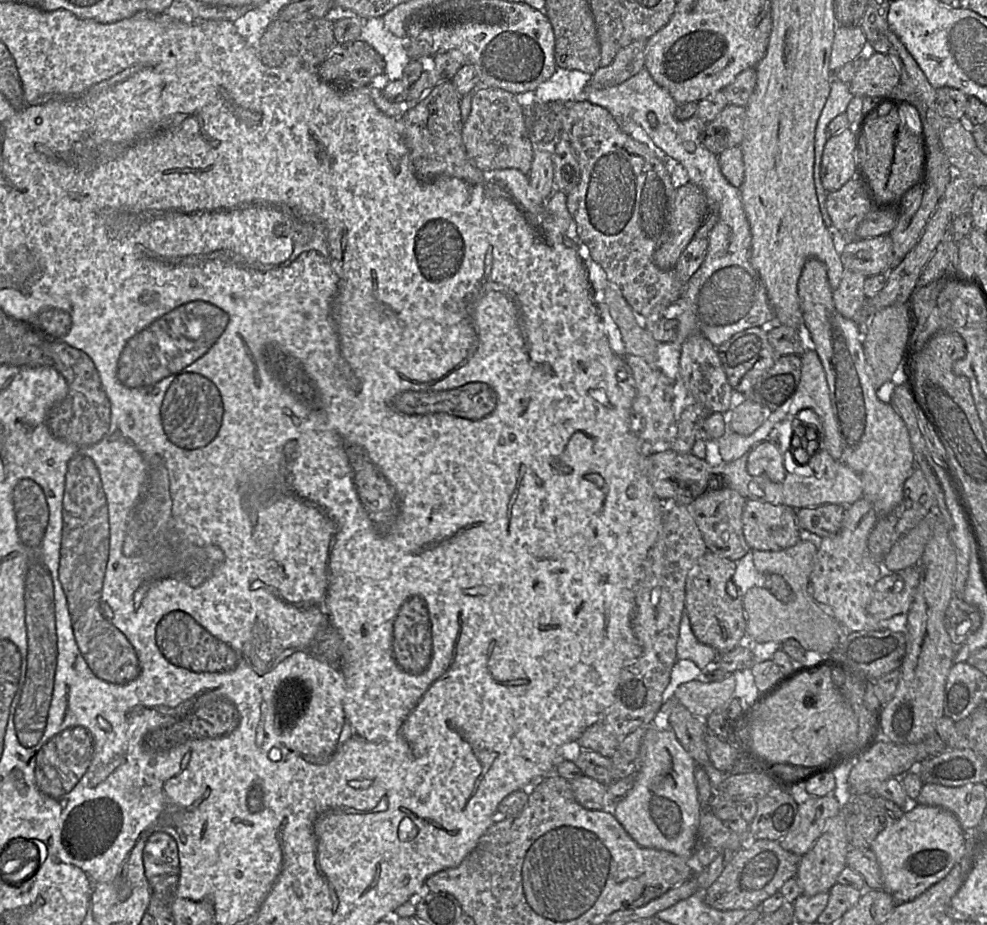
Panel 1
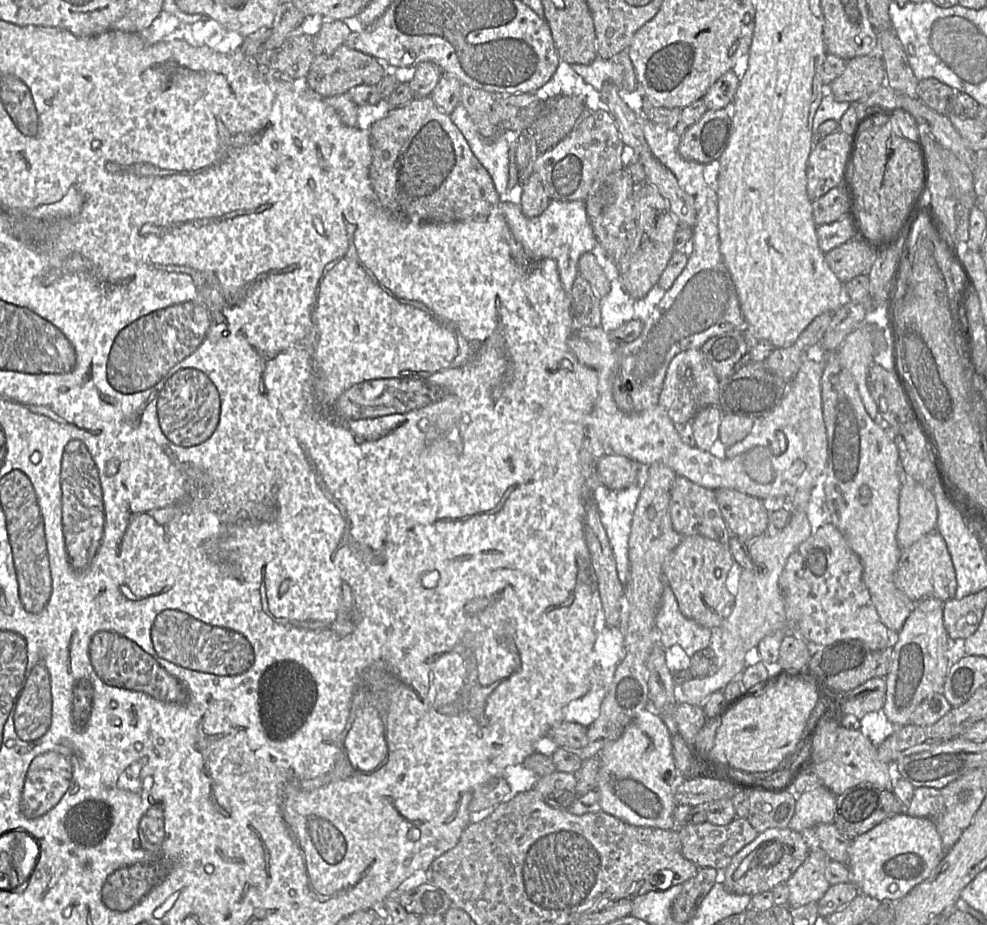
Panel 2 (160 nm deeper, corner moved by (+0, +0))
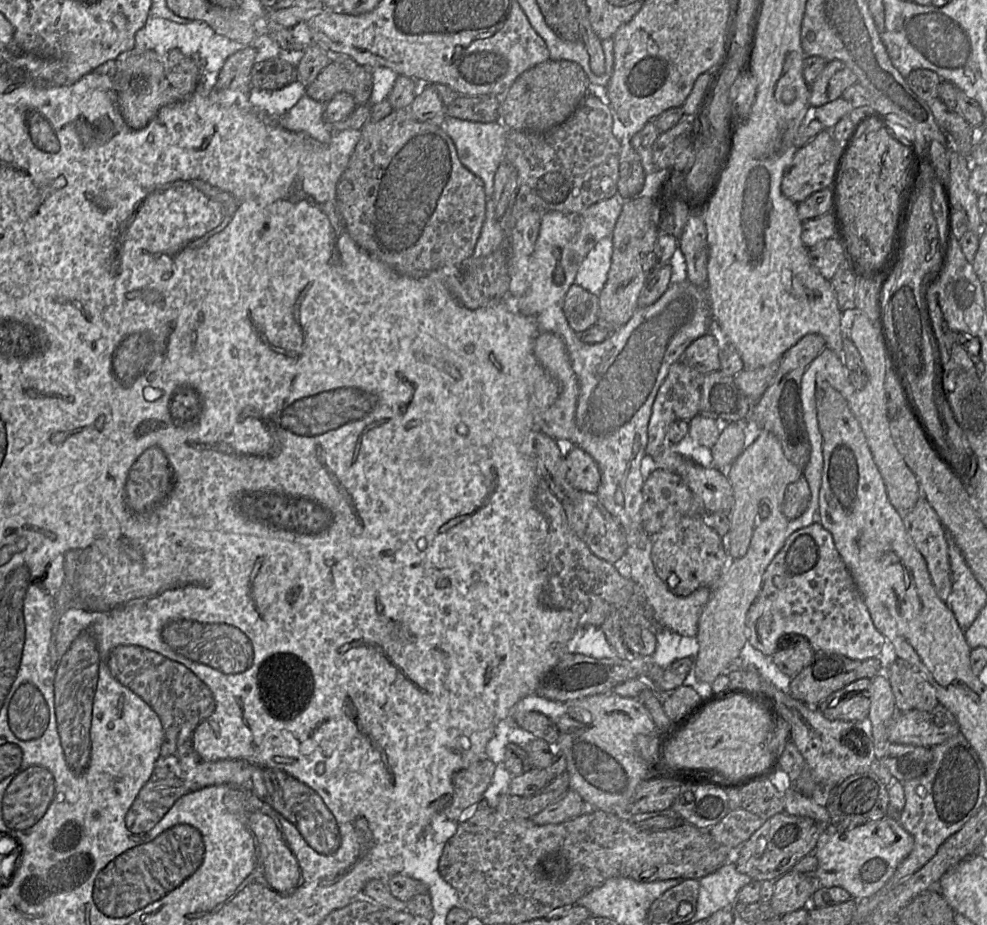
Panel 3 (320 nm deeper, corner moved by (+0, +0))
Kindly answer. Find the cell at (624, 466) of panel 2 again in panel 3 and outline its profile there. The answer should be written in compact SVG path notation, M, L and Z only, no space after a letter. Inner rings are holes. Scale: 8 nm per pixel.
M575 446L564 457L567 479L574 489L596 494L601 482L601 472L592 456Z

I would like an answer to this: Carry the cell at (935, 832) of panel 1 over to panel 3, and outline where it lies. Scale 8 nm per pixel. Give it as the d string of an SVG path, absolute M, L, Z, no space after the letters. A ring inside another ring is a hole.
M886 816L845 831L826 829L810 854L814 854L818 860L816 877L820 887L842 887L849 892L851 898L860 900L874 895L887 883L898 865L911 852L913 845L913 836L902 827L899 820Z

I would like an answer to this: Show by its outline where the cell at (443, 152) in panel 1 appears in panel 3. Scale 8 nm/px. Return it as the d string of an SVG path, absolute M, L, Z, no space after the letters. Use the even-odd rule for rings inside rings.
M403 108L393 110L389 115L377 122L367 122L361 130L361 137L351 153L347 166L336 186L338 211L353 241L361 249L398 273L411 277L421 277L443 267L459 265L471 257L486 217L487 197L484 183L460 162L454 142L443 127L429 122L417 121L407 108Z

